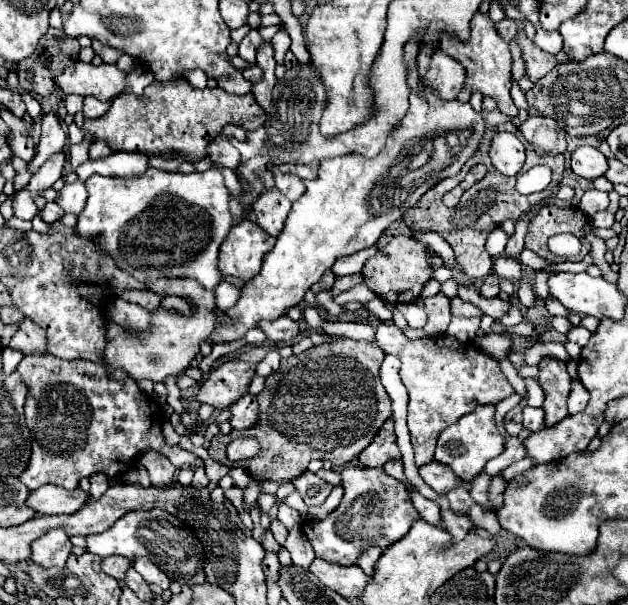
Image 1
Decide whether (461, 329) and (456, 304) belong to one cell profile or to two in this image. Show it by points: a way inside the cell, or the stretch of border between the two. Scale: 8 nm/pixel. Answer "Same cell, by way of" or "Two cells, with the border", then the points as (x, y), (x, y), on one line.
Two cells, with the border (451, 316), (459, 318), (470, 318), (473, 316), (480, 316)

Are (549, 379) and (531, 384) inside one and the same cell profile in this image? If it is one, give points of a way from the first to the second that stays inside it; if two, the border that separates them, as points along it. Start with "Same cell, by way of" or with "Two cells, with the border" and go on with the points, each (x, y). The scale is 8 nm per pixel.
Two cells, with the border (537, 378), (540, 387), (542, 387), (542, 389), (544, 390), (544, 395), (546, 395), (546, 399), (544, 399), (544, 405), (542, 405), (542, 408)

